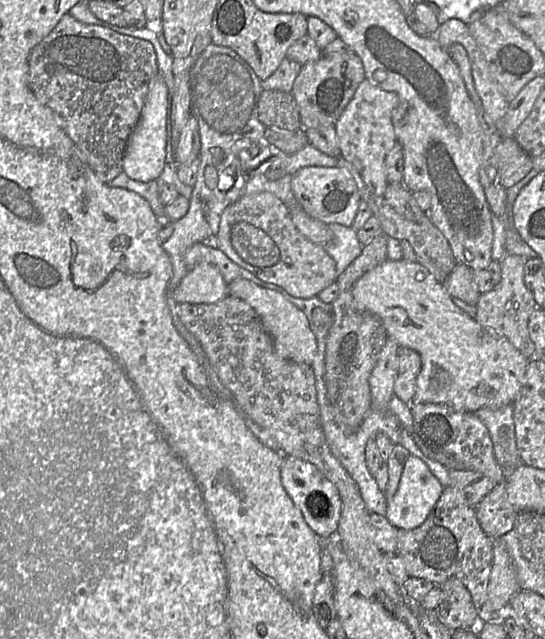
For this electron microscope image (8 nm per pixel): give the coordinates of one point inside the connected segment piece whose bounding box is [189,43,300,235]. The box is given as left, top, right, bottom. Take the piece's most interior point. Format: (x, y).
(235, 156)

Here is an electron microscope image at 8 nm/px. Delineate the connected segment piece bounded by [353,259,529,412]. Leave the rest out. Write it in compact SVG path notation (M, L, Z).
M386 259L383 263L366 272L356 281L353 287L353 301L356 309L360 311L368 311L380 319L387 332L388 338L394 340L400 347L412 349L418 352L421 356L422 365L419 373L416 375L416 391L412 401L409 403L410 407L413 404L434 403L451 407L456 411L476 412L480 409L496 410L505 405L513 404L523 385L529 359L517 350L506 337L499 335L491 328L483 327L456 306L452 297L446 291L443 283L437 281L435 277L418 262L411 262L404 259L397 261Z

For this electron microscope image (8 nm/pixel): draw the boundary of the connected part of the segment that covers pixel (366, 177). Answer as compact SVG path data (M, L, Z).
M365 79L334 125L341 156L353 164L366 186L382 197L389 185L385 157L397 141L392 124L392 113L397 104L395 92L382 90Z

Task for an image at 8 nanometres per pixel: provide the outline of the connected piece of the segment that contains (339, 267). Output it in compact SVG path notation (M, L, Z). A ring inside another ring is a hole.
M338 223L328 225L333 240L325 247L335 261L336 278L361 254L363 244L357 238L357 231Z

